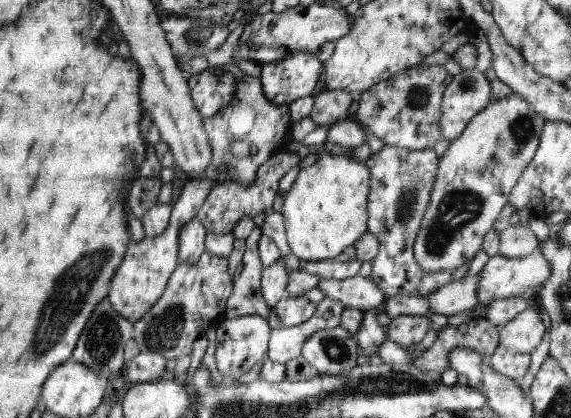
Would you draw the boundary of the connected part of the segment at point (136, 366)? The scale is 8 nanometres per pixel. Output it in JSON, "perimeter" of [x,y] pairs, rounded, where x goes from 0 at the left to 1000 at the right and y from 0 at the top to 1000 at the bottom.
{"perimeter":[[[247,840],[217,878],[221,909],[236,919],[277,911],[287,892],[292,861],[278,844]]]}

